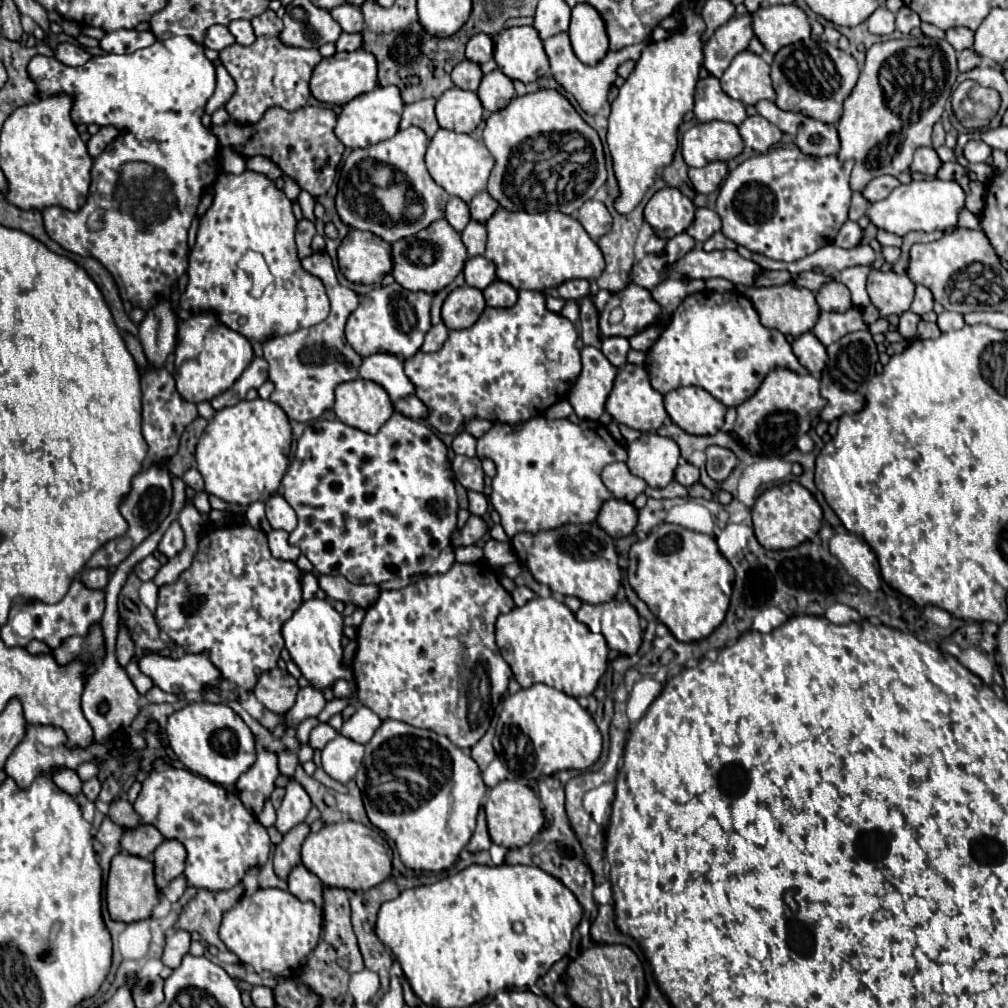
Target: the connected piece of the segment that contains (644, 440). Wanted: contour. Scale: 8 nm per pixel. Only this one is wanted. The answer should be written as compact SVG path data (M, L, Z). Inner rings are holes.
M644 432L638 440L630 442L626 464L628 464L630 472L634 476L640 476L642 480L646 480L648 486L664 488L674 480L674 470L678 466L678 460L680 460L680 450L678 450L678 444L674 440L664 438L656 432Z

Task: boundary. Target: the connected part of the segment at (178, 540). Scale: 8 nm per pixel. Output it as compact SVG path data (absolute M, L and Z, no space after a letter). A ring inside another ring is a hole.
M172 522L170 528L164 532L160 544L158 544L158 550L168 556L168 558L174 558L180 550L184 548L184 532L180 528L178 522Z

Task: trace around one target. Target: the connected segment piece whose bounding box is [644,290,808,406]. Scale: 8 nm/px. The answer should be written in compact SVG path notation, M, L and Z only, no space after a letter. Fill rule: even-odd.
M712 290L690 294L680 302L676 312L672 314L670 324L646 352L644 368L650 374L652 388L658 390L660 394L666 394L678 386L700 386L706 392L710 392L716 400L720 400L724 406L736 406L740 404L740 400L752 396L752 392L756 392L756 388L760 386L760 380L764 380L764 376L774 368L788 368L796 374L808 372L794 356L786 336L778 330L768 330L766 326L760 324L758 312L752 308L752 302L744 294L740 292L720 294Z

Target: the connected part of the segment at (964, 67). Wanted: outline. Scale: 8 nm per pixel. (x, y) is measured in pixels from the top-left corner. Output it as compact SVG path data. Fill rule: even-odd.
M972 50L958 52L958 70L960 72L968 72L968 70L980 66L980 64L982 64L982 58L976 56L976 52L972 52Z

